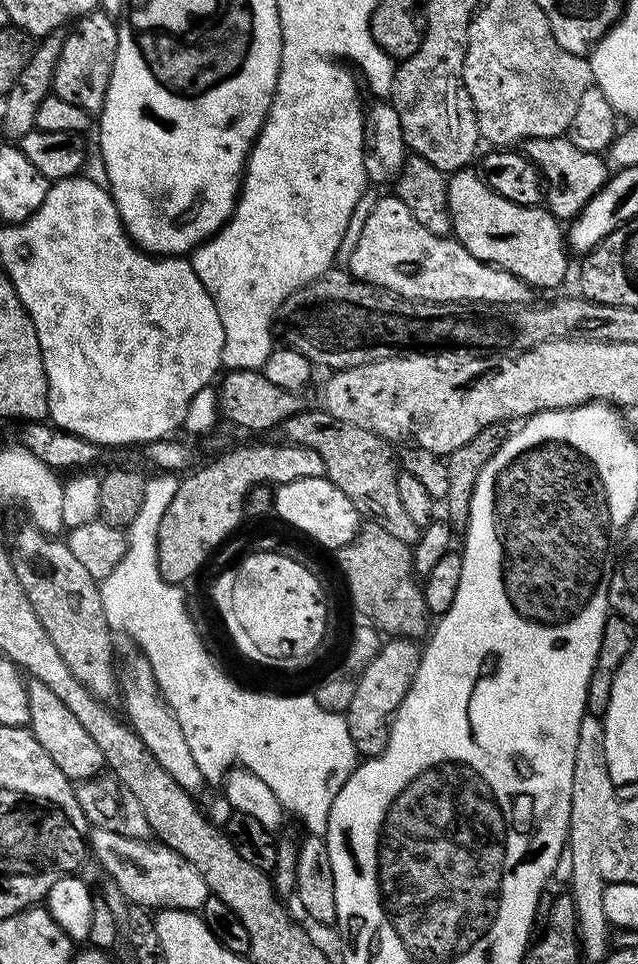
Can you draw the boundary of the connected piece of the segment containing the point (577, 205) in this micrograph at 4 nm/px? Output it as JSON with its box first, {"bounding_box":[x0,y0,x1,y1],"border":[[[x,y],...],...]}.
{"bounding_box":[522,135,610,222],"border":[[[567,135],[525,140],[522,151],[533,166],[540,169],[546,189],[546,207],[561,222],[572,221],[584,209],[586,202],[590,202],[590,198],[602,190],[610,175],[609,161],[601,153],[574,146]]]}

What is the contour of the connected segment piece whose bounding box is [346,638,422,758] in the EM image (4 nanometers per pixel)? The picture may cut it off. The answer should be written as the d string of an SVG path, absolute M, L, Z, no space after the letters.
M388 638L381 643L376 657L357 675L354 698L350 698L346 717L350 737L361 757L381 756L386 750L392 722L418 674L421 655L421 645L415 639Z

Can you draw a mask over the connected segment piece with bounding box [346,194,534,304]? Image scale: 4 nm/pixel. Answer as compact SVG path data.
M395 194L377 199L346 268L357 280L435 304L527 304L534 295L525 280L474 258L456 239L426 230Z

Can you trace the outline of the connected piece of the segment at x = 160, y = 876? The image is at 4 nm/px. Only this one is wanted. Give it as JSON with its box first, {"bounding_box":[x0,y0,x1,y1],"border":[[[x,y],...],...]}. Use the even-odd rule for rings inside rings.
{"bounding_box":[90,828,210,912],"border":[[[92,828],[90,852],[94,860],[96,856],[111,883],[118,886],[129,905],[145,910],[181,908],[194,912],[203,909],[210,895],[204,873],[194,870],[194,866],[190,866],[182,854],[170,850],[165,844],[126,838],[114,830]]]}

